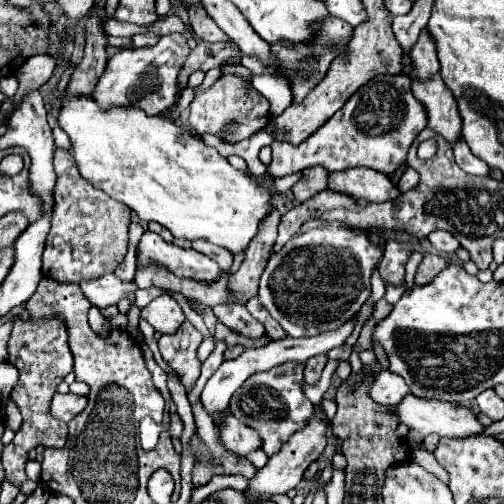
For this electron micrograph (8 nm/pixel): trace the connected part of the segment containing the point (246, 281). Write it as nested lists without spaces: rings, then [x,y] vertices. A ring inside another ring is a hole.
[[[271,211],[263,221],[259,223],[257,235],[251,239],[245,259],[239,267],[239,271],[229,279],[229,289],[233,293],[233,303],[245,303],[253,295],[257,295],[257,285],[259,277],[267,265],[271,247],[277,239],[277,225],[279,225],[281,215]]]

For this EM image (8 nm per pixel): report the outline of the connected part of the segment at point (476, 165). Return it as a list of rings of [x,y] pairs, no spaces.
[[[459,141],[453,145],[453,153],[455,153],[455,163],[465,171],[465,173],[471,173],[471,175],[489,175],[491,167],[481,161],[479,157],[475,157],[471,153],[471,149],[467,147],[465,141]]]

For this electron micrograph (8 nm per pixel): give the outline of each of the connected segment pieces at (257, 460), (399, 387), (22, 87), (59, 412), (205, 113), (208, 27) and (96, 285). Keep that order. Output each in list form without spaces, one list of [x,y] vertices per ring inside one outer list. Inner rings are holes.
[[[257,449],[257,451],[251,451],[251,453],[247,453],[247,455],[243,455],[241,459],[247,459],[251,465],[255,465],[257,469],[261,469],[265,463],[267,463],[267,455],[261,451],[261,449]]]
[[[381,371],[371,385],[371,399],[379,405],[397,405],[411,389],[407,387],[405,379],[391,371]]]
[[[57,53],[37,54],[31,56],[31,59],[23,65],[23,69],[19,69],[19,91],[15,95],[15,105],[19,105],[19,97],[23,97],[23,93],[27,93],[27,89],[31,89],[31,85],[43,85],[49,81],[49,77],[53,75],[57,65]]]
[[[55,393],[53,401],[51,401],[53,417],[57,417],[57,419],[61,419],[65,423],[69,423],[85,407],[87,407],[87,397],[79,397],[79,395],[73,395],[73,393],[65,393],[65,395]]]
[[[225,75],[225,77],[217,79],[215,85],[207,93],[201,93],[199,97],[195,97],[191,101],[189,109],[191,109],[189,123],[199,135],[213,133],[231,143],[251,137],[253,133],[257,133],[259,129],[263,129],[269,123],[269,101],[259,91],[255,91],[251,87],[249,89],[243,87],[243,83],[233,75]],[[227,129],[231,129],[229,135],[225,133]]]
[[[185,5],[189,13],[189,21],[193,31],[203,39],[203,41],[227,41],[229,37],[217,27],[217,23],[207,15],[207,11],[199,5]]]
[[[107,273],[95,281],[83,281],[81,291],[91,301],[91,305],[105,309],[117,305],[127,295],[135,295],[137,285],[135,281],[121,281],[117,275]]]

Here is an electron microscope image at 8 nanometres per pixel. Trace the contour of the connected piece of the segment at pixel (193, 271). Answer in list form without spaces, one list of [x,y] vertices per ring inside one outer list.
[[[145,231],[137,247],[137,265],[149,267],[151,263],[161,265],[175,273],[177,277],[187,277],[195,281],[213,281],[221,275],[219,265],[207,255],[195,249],[183,249],[175,243],[167,243],[159,233]]]

